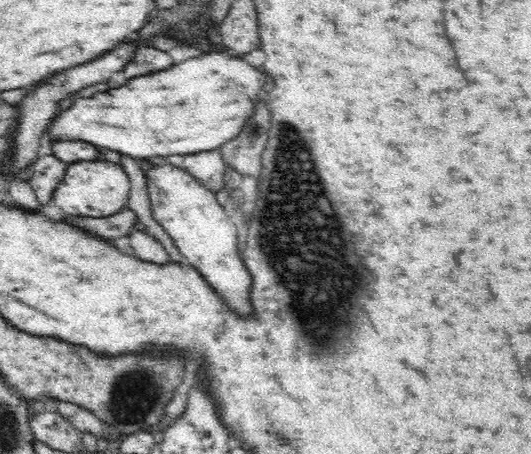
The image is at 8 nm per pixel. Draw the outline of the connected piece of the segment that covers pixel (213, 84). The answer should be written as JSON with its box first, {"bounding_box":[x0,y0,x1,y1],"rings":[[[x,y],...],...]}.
{"bounding_box":[48,53,265,161],"rings":[[[227,53],[202,54],[174,64],[170,70],[131,78],[124,86],[110,92],[99,92],[93,98],[76,100],[70,108],[55,112],[48,138],[80,140],[94,147],[128,154],[138,161],[153,159],[154,156],[165,158],[172,154],[196,154],[216,150],[237,138],[252,120],[255,103],[260,100],[265,102],[262,98],[262,72],[258,72],[252,64]]]}

